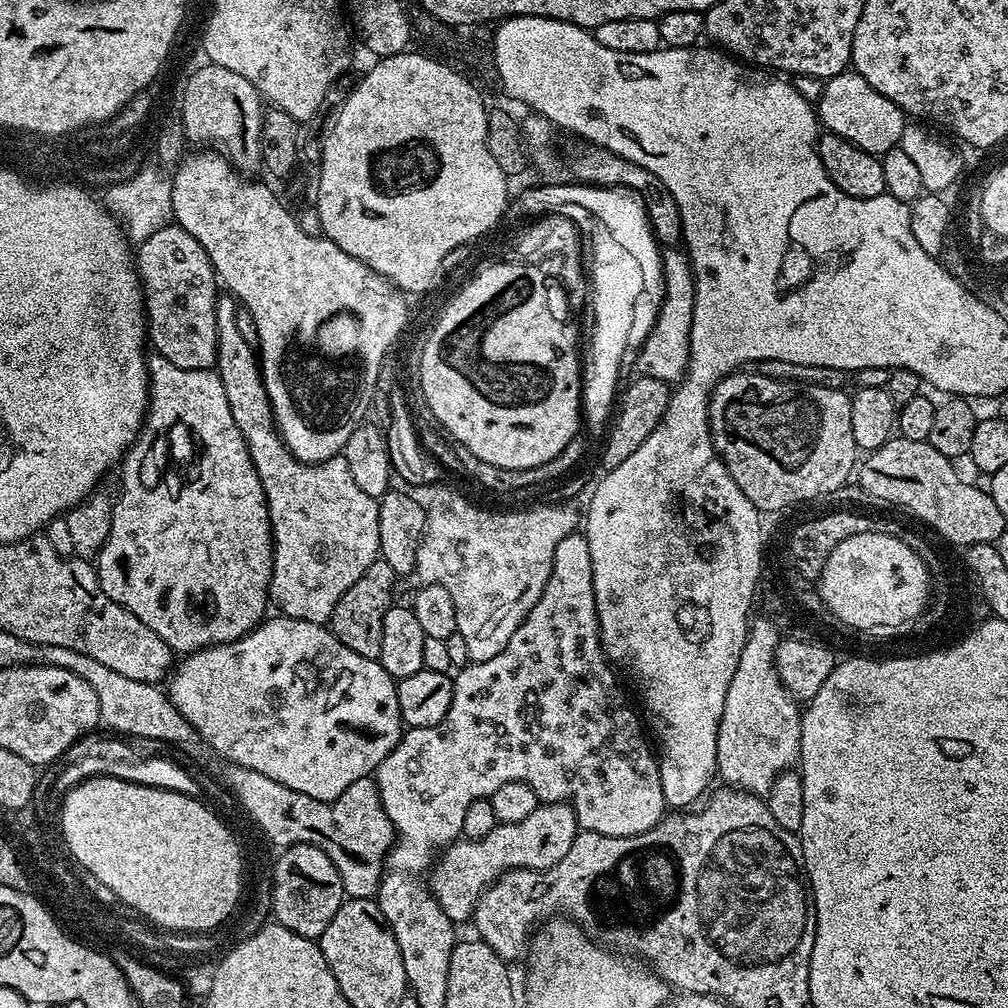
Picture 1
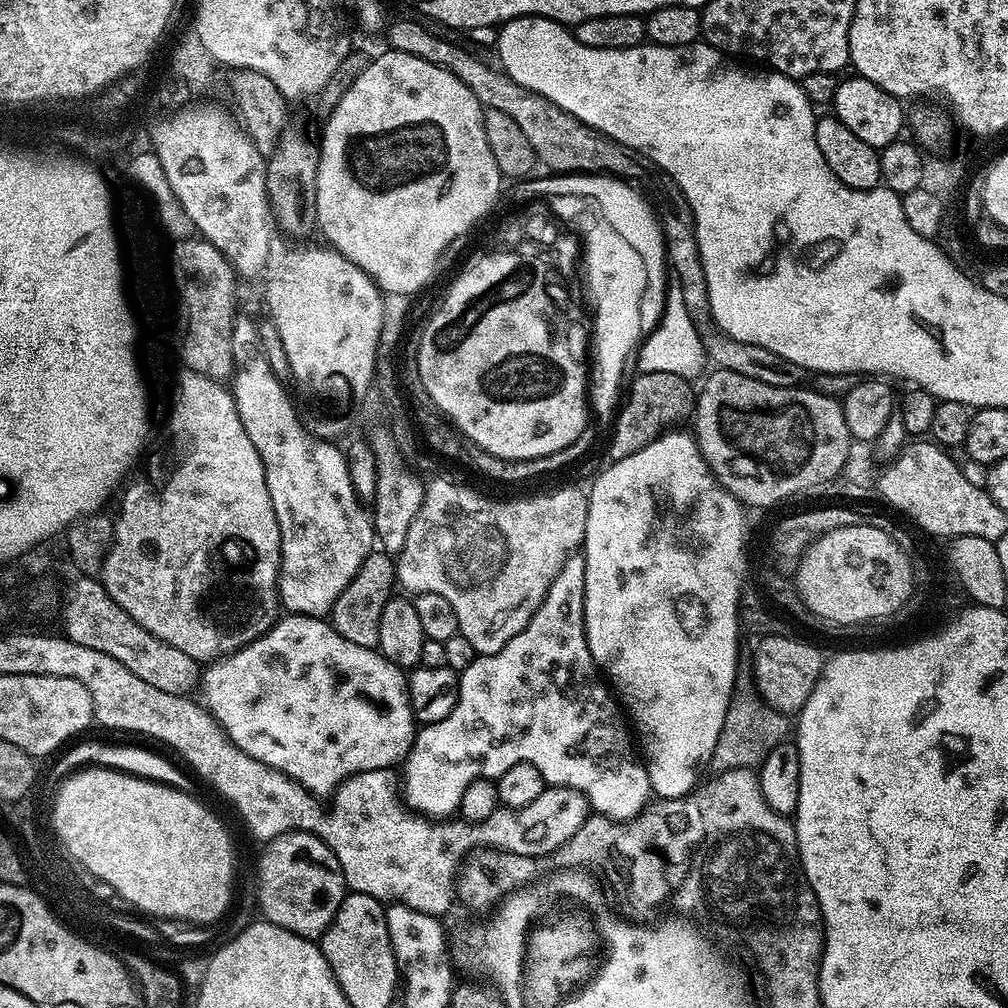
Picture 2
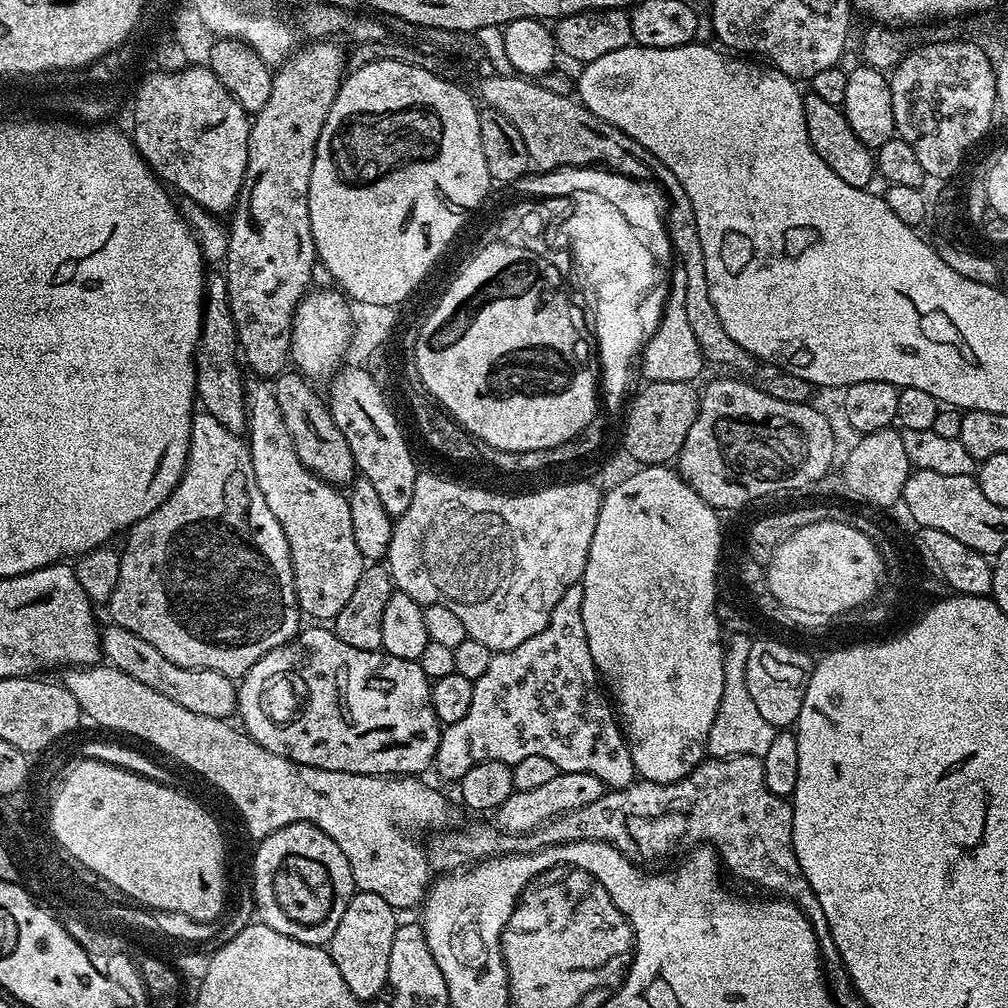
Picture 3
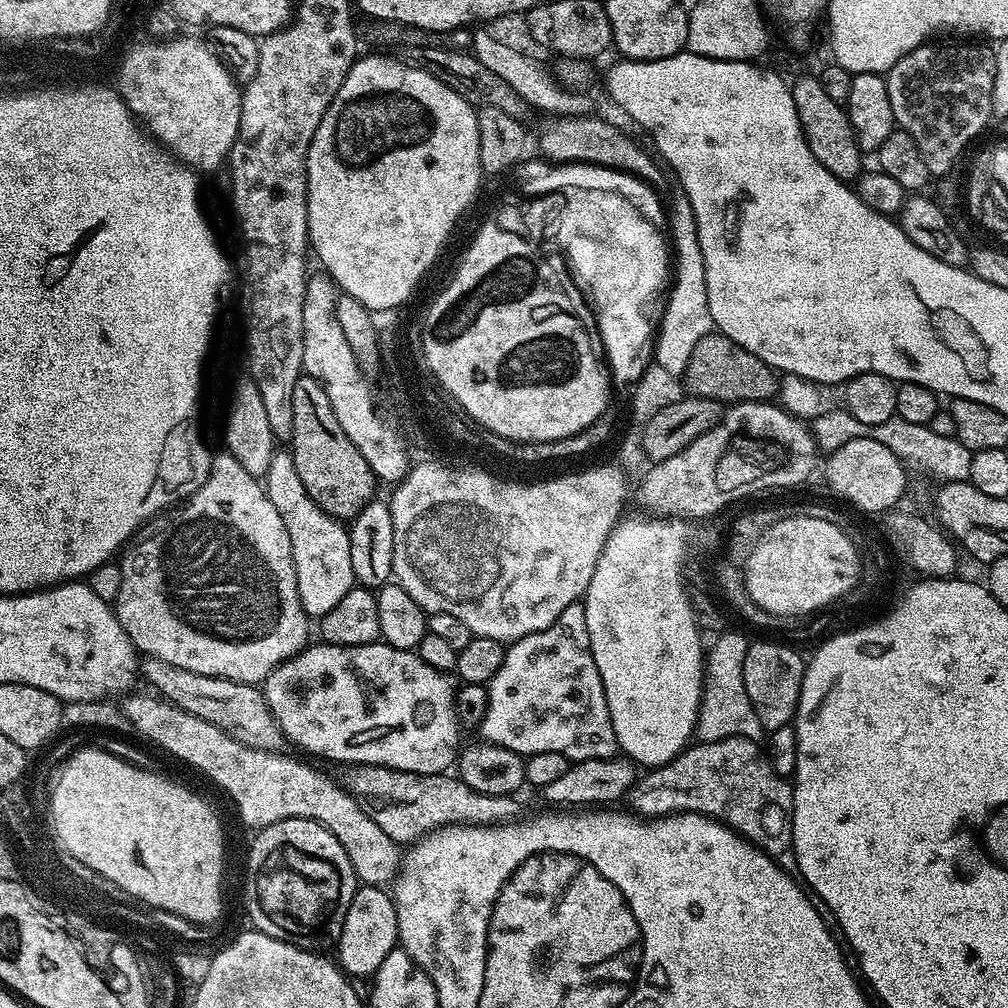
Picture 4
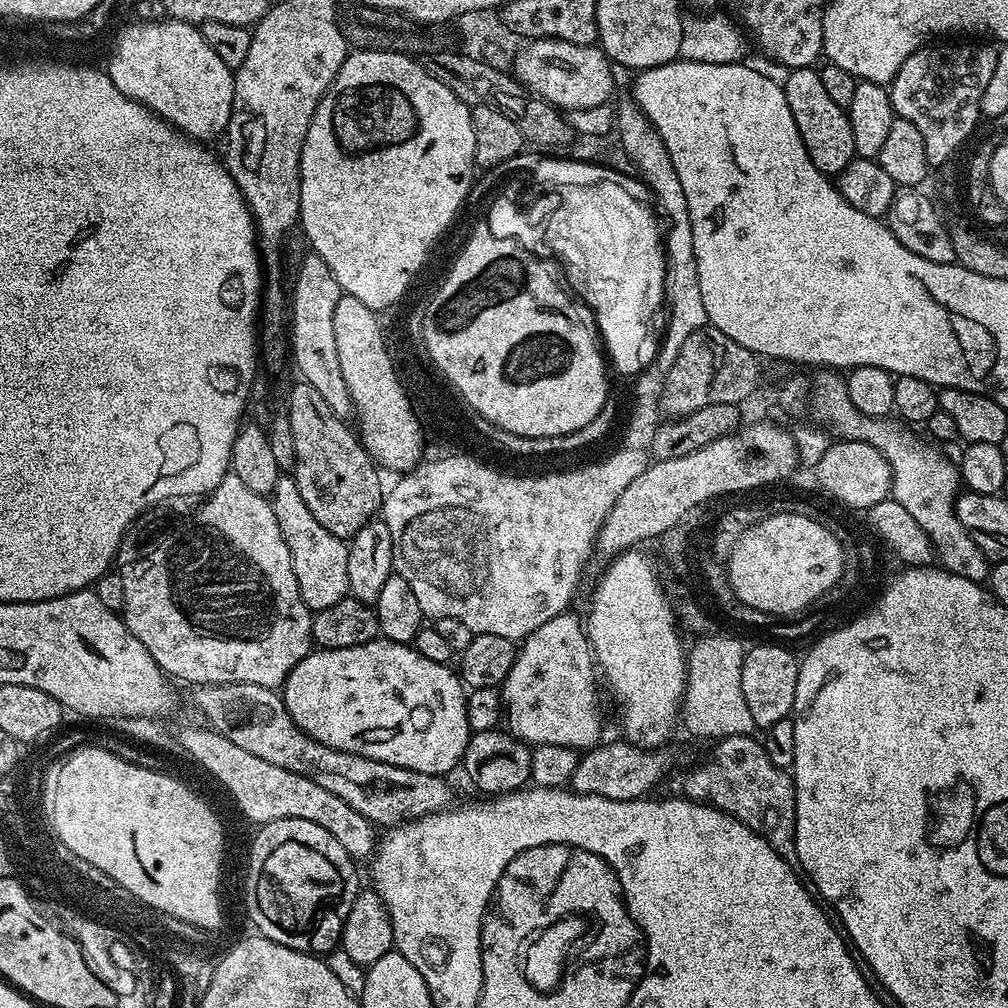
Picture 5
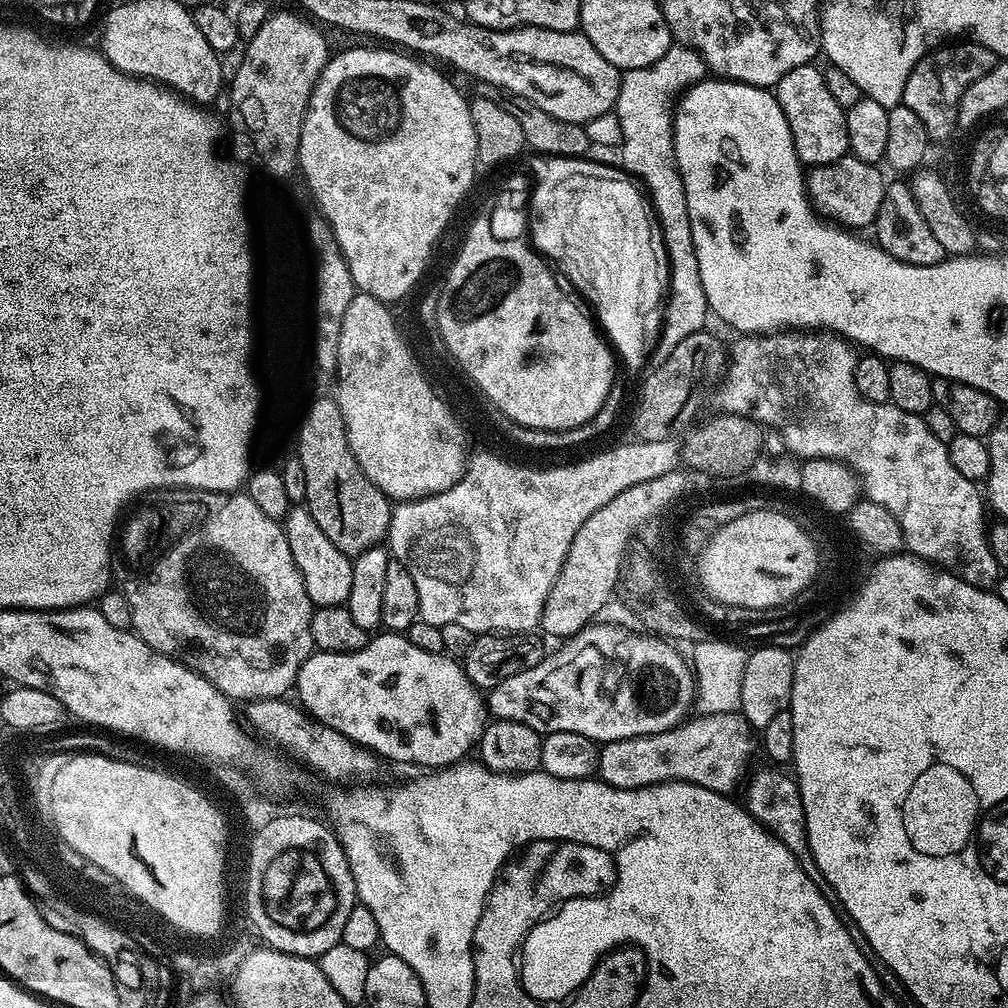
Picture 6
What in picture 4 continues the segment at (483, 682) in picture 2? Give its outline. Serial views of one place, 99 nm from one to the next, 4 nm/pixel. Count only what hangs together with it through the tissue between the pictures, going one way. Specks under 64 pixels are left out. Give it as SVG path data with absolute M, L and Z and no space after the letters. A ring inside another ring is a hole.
M583 603L566 606L566 610L562 610L562 614L558 614L558 618L546 630L509 643L501 666L486 687L488 700L478 725L481 741L514 750L525 758L553 752L562 754L569 762L575 762L611 760L617 755L618 745L614 726L610 722L610 710L606 706L602 678L598 674L598 666L594 666L590 650Z

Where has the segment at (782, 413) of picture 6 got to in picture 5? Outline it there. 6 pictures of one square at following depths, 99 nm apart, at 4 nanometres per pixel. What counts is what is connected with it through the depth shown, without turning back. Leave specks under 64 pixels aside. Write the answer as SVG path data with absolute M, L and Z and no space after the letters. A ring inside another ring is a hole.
M824 370L817 376L820 376L816 380L817 388L816 384L814 388L817 418L829 424L824 423L833 437L841 441L864 440L881 452L892 471L891 499L898 501L911 514L914 522L918 522L918 526L926 530L939 567L965 576L968 580L987 581L990 576L990 561L974 542L974 538L966 534L956 514L956 497L962 488L957 465L939 447L931 443L923 444L912 433L915 431L905 430L899 423L891 424L891 419L870 418L858 411L854 402L850 402L846 379L839 371Z

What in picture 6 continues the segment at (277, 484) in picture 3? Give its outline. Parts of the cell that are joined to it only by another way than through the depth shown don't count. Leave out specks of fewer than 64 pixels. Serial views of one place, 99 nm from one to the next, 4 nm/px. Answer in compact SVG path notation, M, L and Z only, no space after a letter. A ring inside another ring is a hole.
M289 507L287 516L282 521L286 534L286 542L290 542L290 554L294 554L294 562L302 574L302 582L306 582L306 594L316 608L326 606L347 605L350 594L350 574L352 560L322 534L318 522L309 514L307 507Z

